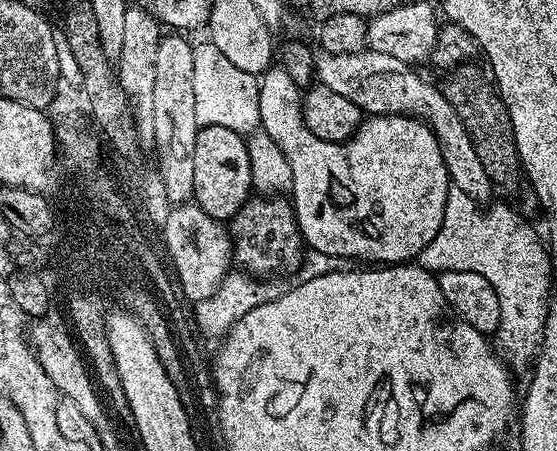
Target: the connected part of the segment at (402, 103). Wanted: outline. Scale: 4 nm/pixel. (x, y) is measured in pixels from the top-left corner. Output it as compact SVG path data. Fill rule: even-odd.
M370 50L351 54L320 51L315 58L318 83L329 86L329 90L337 90L337 94L349 98L349 102L356 104L364 113L373 116L413 116L429 125L439 143L450 183L465 190L469 198L480 202L490 201L493 193L491 179L481 166L481 158L477 158L477 150L473 150L473 142L461 118L457 118L457 110L449 106L442 87L435 85L434 88L415 72L418 71L412 65L393 58L393 54Z

